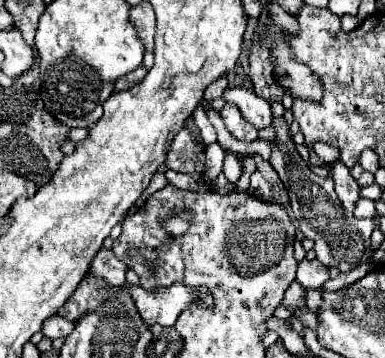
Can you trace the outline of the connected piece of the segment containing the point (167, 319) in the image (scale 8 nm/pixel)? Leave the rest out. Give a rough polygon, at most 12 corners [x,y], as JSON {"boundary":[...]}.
{"boundary":[[184,284],[146,292],[122,286],[134,300],[144,324],[174,326],[178,314],[198,296],[212,306],[206,290]]}

